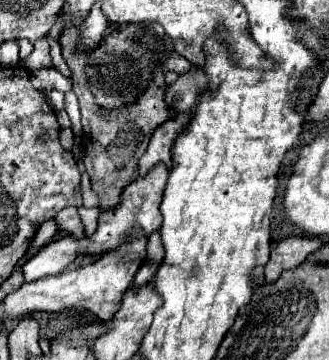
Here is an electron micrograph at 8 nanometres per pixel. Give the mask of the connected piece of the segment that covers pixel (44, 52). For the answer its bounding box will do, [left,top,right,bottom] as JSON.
[22,37,52,71]

